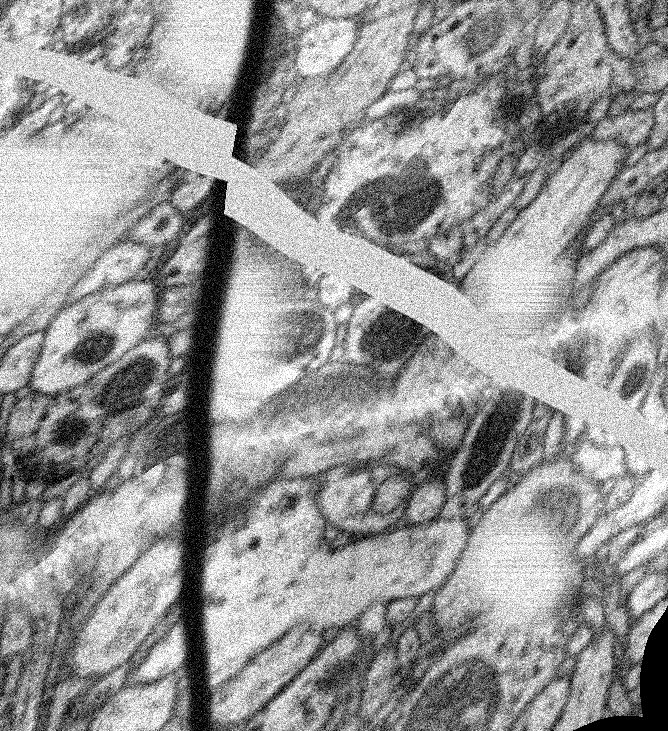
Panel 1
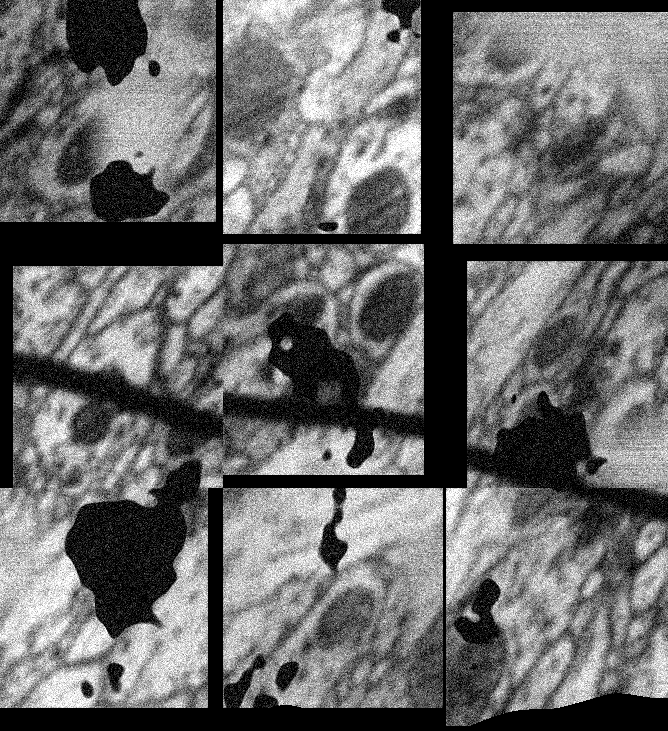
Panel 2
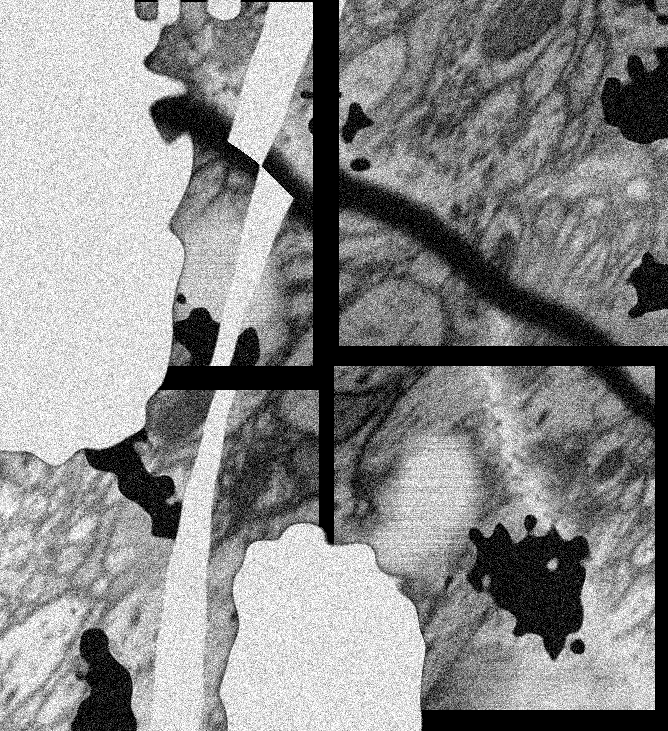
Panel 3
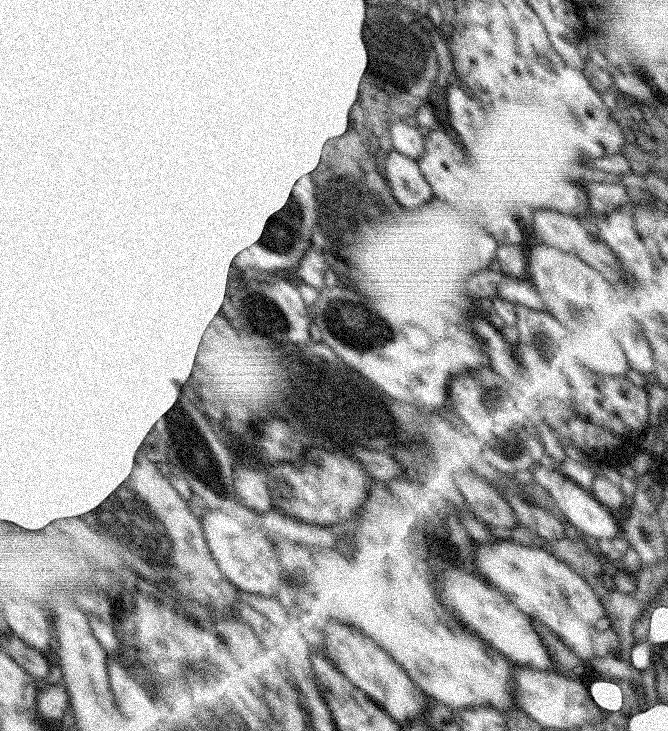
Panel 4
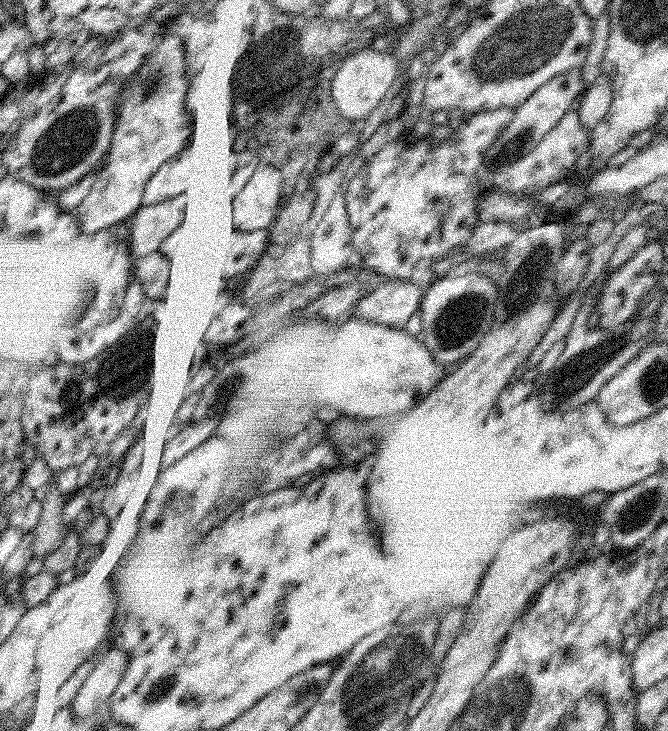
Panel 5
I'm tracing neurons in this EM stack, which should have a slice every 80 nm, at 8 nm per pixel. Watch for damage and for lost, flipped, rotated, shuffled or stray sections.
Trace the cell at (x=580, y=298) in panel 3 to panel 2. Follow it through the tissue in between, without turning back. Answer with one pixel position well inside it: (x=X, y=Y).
(x=617, y=269)

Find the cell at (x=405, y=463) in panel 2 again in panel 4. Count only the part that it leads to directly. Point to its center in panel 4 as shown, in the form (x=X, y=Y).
(x=251, y=488)

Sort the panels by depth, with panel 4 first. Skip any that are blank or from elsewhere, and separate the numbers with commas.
4, 1, 2, 3, 5

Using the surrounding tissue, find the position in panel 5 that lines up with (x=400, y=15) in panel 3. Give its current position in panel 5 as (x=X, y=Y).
(x=380, y=27)

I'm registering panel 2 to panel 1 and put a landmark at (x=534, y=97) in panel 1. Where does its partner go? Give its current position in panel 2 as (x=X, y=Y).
(x=543, y=125)

